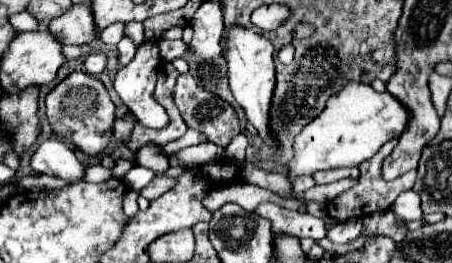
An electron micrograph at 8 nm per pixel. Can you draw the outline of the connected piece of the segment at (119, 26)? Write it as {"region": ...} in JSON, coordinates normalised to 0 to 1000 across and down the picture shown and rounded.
{"region":[[[248,87],[243,103],[235,103],[226,125],[221,125],[221,148],[230,156],[230,163],[248,163],[248,171],[257,171],[270,141],[274,141],[274,87]]]}

